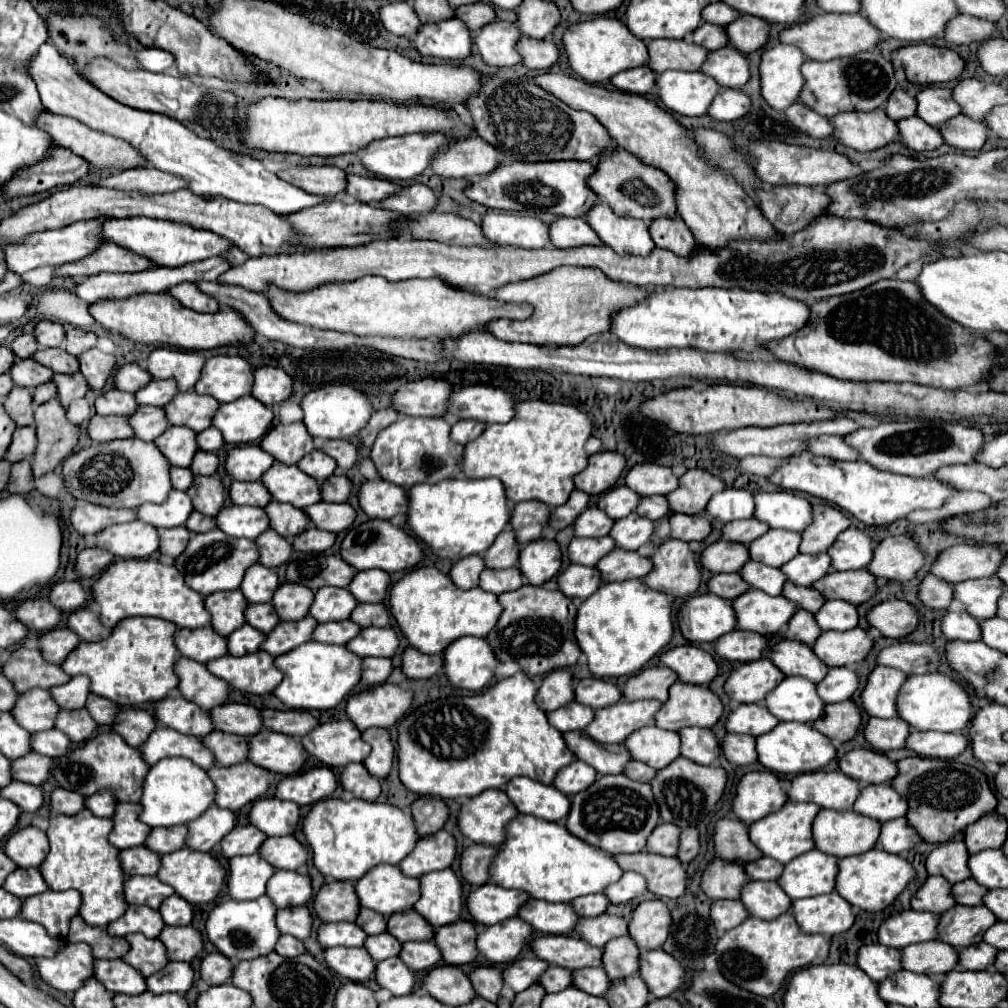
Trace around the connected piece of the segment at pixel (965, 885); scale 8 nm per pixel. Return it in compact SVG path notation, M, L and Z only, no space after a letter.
M973 878L969 880L963 880L959 884L953 884L953 890L951 890L953 898L957 904L963 904L963 906L979 906L983 904L983 896L987 894L987 890L975 882Z

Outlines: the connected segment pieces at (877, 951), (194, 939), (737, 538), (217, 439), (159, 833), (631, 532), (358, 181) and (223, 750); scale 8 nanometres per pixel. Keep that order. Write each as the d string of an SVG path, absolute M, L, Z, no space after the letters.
M871 944L859 948L857 966L875 982L883 982L887 976L903 970L901 950L887 948L883 944Z
M165 926L159 940L167 948L169 960L193 962L203 952L203 936L193 926Z
M733 520L727 522L723 528L723 538L731 540L731 542L741 542L741 544L751 544L755 538L763 536L767 532L767 524L763 524L761 520Z
M211 426L211 428L207 428L205 432L199 432L199 434L197 434L197 444L199 444L201 450L217 452L217 450L225 444L225 440L223 440L223 434L221 434L215 426Z
M187 826L153 828L145 846L163 856L163 854L171 854L171 852L183 848L185 840L187 840Z
M635 512L627 518L615 520L611 538L615 538L617 546L623 550L637 550L645 542L649 542L653 536L653 520L647 520L643 516L635 516Z
M347 176L347 188L345 192L353 198L357 198L359 202L365 204L373 204L379 202L383 198L387 198L389 194L395 192L395 184L383 178L367 178L367 176Z
M213 730L205 738L201 738L203 744L215 754L221 766L233 766L243 760L247 760L249 752L249 738L237 736L237 734L225 734L219 730Z

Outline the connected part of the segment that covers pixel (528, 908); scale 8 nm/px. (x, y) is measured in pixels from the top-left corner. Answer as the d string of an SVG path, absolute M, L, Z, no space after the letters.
M535 898L519 910L519 918L543 934L571 934L575 924L579 924L579 914L570 903L545 902Z

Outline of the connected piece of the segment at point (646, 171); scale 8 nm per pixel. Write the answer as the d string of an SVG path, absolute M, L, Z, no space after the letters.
M611 148L597 156L595 172L587 178L587 186L611 206L619 216L633 216L641 220L655 220L661 216L677 216L675 208L675 184L669 176L655 168L643 164L635 154L625 152L625 148Z

